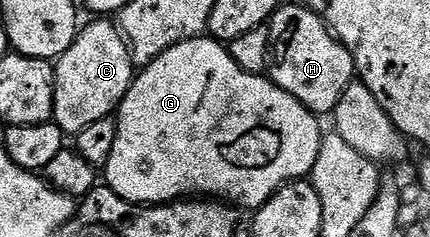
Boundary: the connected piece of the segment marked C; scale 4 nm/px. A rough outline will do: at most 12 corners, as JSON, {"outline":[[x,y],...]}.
{"outline":[[93,20],[55,65],[53,122],[78,135],[135,77],[114,21]]}

